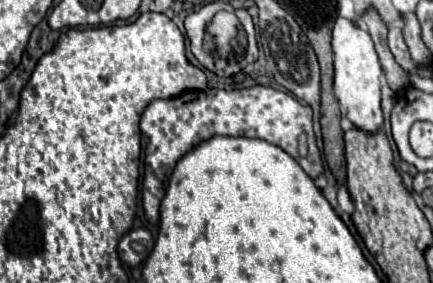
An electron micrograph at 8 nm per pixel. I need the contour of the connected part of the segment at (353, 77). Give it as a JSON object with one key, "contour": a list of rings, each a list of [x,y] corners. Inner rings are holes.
{"contour":[[[337,18],[333,26],[333,54],[335,54],[335,96],[341,108],[347,110],[349,122],[367,132],[375,134],[383,128],[381,112],[381,64],[377,62],[377,52],[367,30],[353,24],[347,18]]]}

